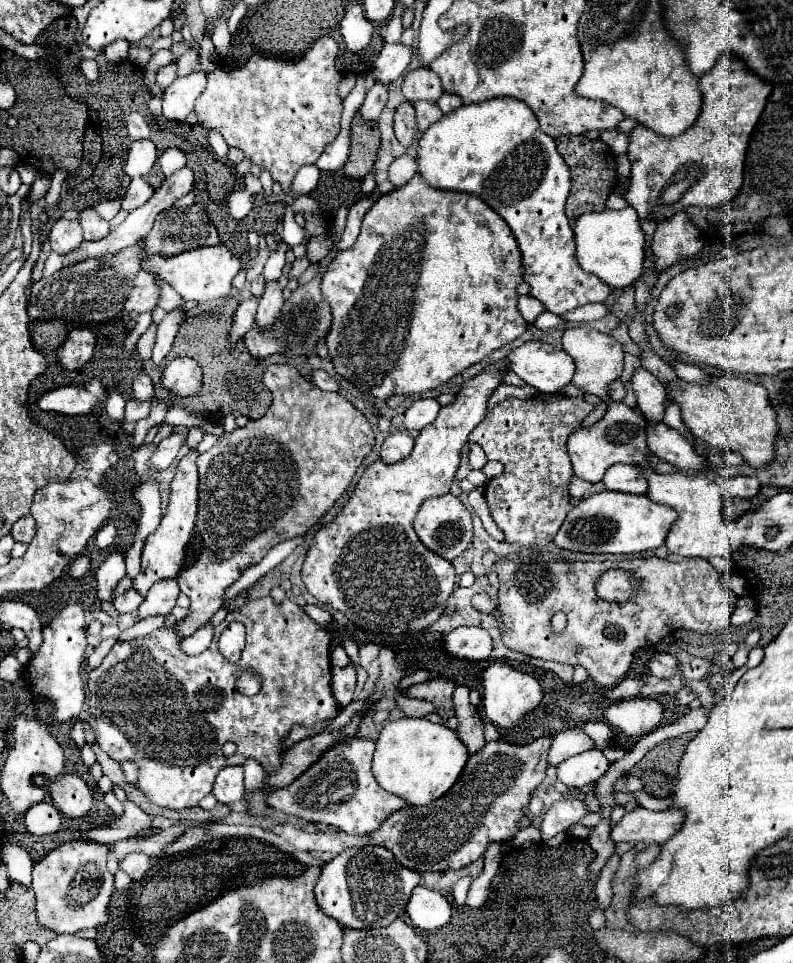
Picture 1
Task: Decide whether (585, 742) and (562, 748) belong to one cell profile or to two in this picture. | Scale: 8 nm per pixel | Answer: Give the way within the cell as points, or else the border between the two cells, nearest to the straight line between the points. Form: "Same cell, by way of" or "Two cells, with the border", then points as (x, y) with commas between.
Same cell, by way of (573, 742)

